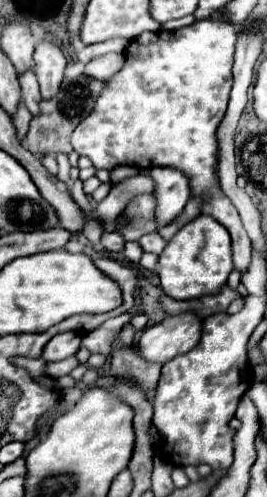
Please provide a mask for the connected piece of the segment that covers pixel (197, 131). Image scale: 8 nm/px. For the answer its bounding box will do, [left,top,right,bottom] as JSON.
[71,19,251,273]

